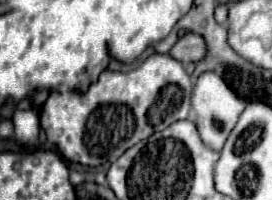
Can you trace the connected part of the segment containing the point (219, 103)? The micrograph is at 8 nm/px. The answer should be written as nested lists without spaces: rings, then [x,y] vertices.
[[[205,72],[197,78],[195,88],[193,88],[193,100],[191,100],[191,110],[197,116],[197,128],[199,134],[203,138],[203,142],[213,148],[213,150],[221,150],[229,132],[235,128],[241,112],[245,110],[247,100],[243,100],[237,92],[233,92],[221,76],[213,74],[213,72]]]

